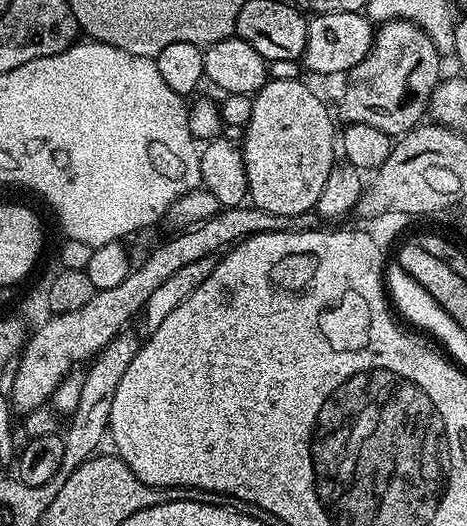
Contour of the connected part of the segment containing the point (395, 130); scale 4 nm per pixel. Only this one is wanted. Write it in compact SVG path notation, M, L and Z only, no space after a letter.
M390 19L375 32L371 52L346 76L343 104L339 111L347 123L373 125L387 135L398 137L420 126L427 115L427 102L441 78L441 52L416 23Z

